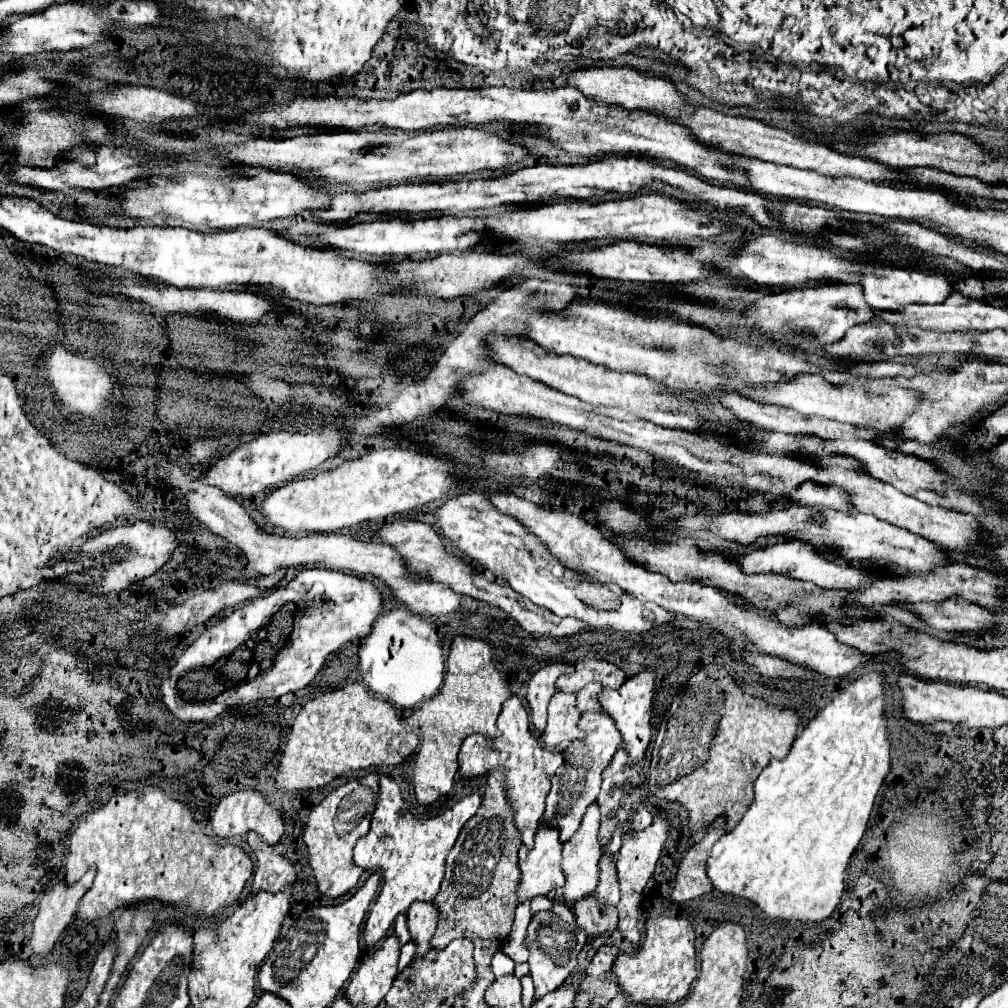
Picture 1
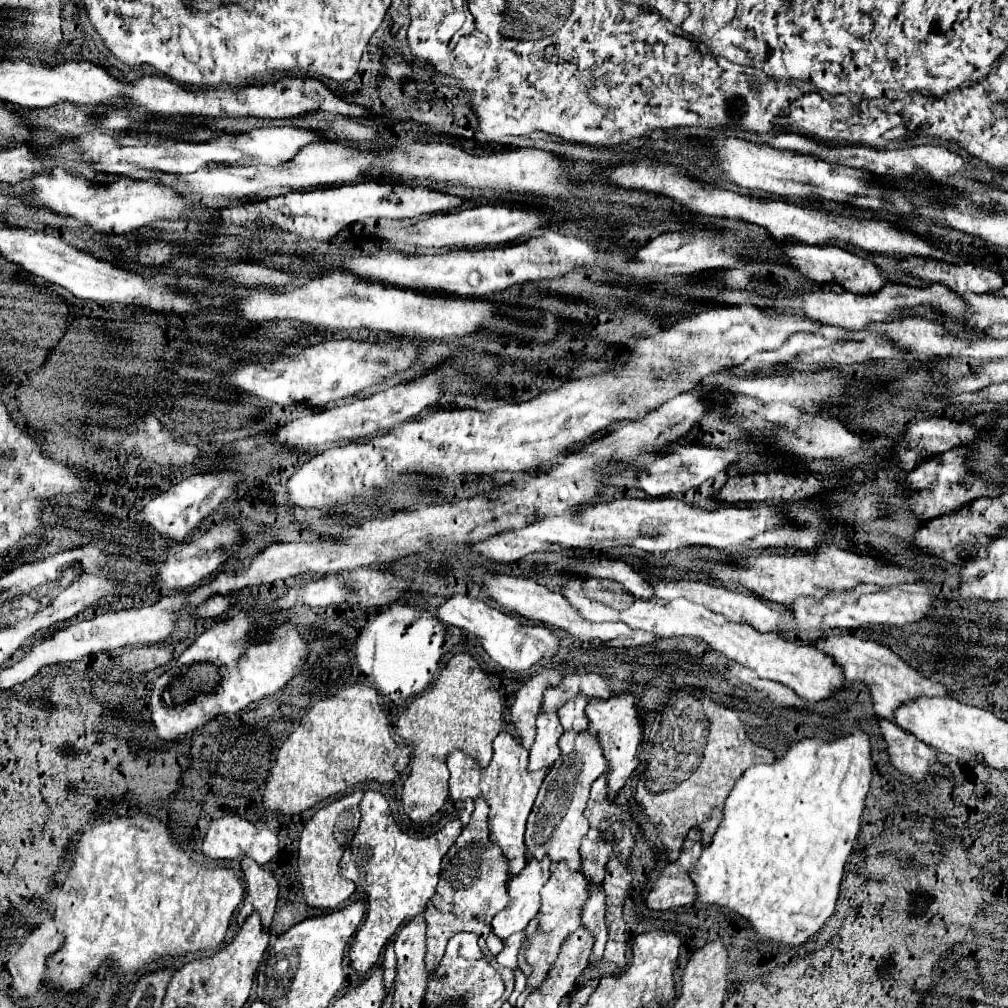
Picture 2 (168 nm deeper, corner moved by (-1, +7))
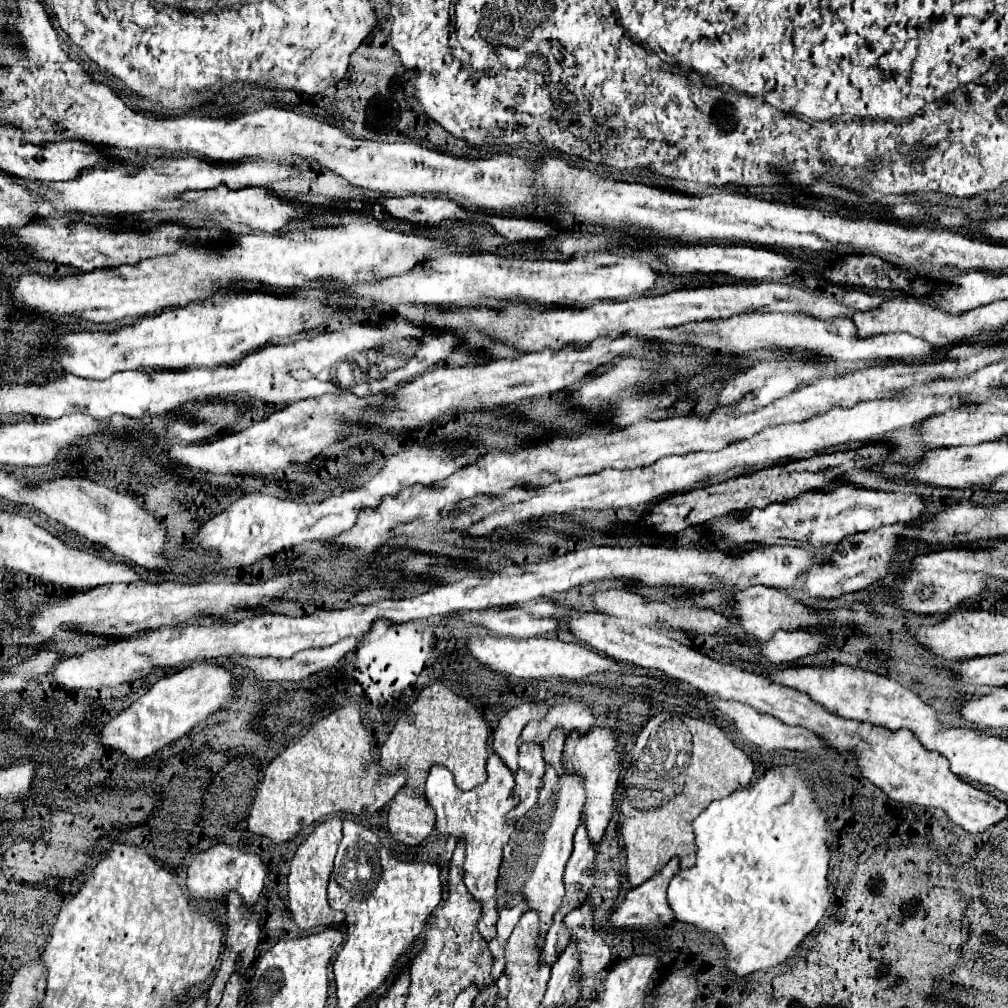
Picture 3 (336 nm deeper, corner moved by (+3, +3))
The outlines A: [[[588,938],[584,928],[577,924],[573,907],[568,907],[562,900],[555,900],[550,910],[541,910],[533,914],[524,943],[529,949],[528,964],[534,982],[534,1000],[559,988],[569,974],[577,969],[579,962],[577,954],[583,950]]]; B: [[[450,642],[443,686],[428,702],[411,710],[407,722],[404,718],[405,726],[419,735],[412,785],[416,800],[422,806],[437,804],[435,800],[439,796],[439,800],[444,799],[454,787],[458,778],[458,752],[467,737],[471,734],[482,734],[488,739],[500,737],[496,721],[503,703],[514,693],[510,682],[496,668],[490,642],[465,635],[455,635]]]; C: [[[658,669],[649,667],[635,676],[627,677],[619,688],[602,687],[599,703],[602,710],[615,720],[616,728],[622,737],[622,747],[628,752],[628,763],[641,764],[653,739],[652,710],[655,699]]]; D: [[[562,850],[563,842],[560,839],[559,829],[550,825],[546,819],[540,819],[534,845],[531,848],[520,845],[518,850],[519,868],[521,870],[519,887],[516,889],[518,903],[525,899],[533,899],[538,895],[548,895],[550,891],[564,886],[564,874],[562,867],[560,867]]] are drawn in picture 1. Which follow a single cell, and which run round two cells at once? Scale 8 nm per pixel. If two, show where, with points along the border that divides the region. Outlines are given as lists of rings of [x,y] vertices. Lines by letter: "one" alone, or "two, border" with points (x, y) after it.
A: one
B: one
C: one
D: one

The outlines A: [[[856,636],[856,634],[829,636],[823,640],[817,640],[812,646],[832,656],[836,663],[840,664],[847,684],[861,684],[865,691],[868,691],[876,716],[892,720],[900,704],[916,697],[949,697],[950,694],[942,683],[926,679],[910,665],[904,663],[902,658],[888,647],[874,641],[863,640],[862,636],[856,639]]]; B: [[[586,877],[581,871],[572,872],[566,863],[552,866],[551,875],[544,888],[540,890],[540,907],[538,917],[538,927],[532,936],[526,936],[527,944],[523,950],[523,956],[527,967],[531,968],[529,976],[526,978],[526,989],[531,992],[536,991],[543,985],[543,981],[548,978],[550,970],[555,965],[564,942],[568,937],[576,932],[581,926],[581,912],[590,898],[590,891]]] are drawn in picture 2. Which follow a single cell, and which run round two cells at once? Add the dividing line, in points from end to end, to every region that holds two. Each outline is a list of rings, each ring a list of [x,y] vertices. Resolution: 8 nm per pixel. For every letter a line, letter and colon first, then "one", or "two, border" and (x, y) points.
A: one
B: one

